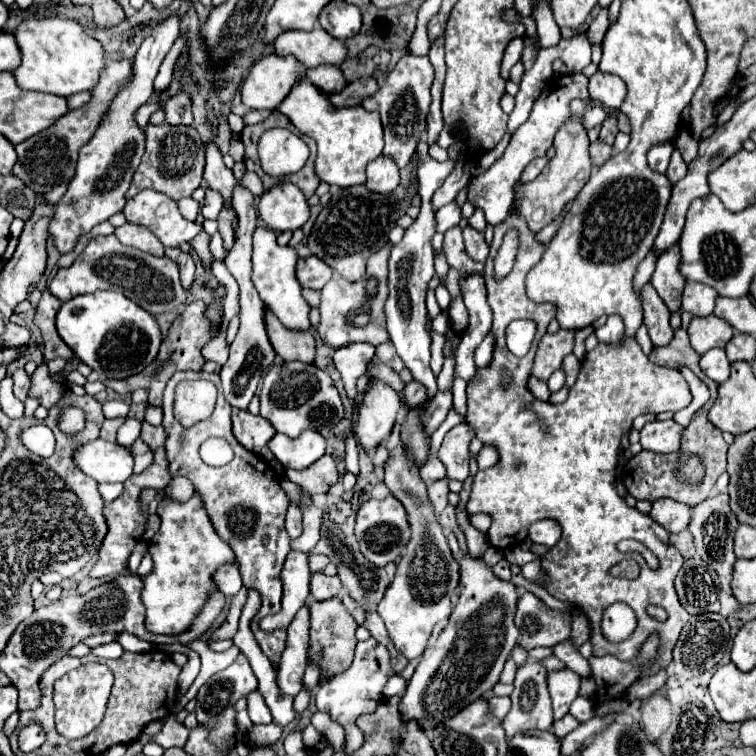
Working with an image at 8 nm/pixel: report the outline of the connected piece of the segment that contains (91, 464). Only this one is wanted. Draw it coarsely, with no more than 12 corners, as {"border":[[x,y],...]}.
{"border":[[103,438],[79,448],[75,462],[97,482],[133,474],[129,450]]}

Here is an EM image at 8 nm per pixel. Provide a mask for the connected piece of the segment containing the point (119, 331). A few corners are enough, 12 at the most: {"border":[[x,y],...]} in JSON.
{"border":[[119,292],[57,314],[63,342],[105,378],[161,346],[157,320]]}

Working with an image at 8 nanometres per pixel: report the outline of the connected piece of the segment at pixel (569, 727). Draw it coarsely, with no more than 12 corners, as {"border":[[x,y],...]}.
{"border":[[571,714],[563,716],[553,724],[553,734],[557,738],[573,732],[579,722]]}

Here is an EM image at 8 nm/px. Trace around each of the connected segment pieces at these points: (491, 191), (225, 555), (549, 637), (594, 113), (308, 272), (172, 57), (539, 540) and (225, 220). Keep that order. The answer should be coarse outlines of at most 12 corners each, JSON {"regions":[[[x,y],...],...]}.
{"regions":[[[581,72],[553,76],[503,156],[467,186],[489,224],[505,220],[525,166],[589,98]],[[199,492],[163,496],[145,626],[179,634],[235,554]],[[531,592],[517,602],[519,646],[555,646],[569,638],[571,616]],[[595,107],[587,112],[587,130],[600,125],[607,115]],[[317,256],[297,260],[303,288],[321,290],[333,270]],[[183,36],[177,38],[167,60],[155,77],[157,94],[169,88],[173,78],[173,64],[183,48]],[[539,520],[529,526],[535,544],[551,548],[561,538],[555,520]],[[223,208],[217,222],[227,250],[235,242],[235,210]]]}

